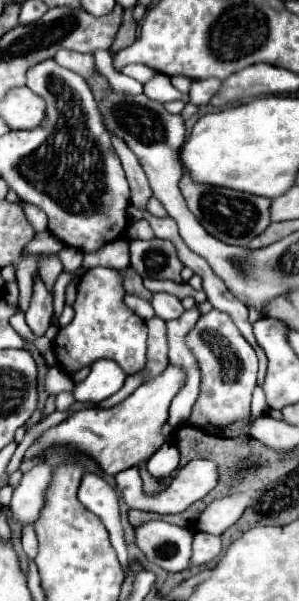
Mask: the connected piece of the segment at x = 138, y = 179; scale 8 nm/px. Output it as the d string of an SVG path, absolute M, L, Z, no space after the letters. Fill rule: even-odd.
M114 133L112 135L112 145L116 149L116 153L120 155L120 161L122 161L122 167L126 171L126 179L128 179L128 185L130 185L130 203L138 209L144 209L146 207L146 195L152 195L152 189L150 189L150 183L146 179L146 173L142 171L136 155L130 151L128 145L124 145Z

